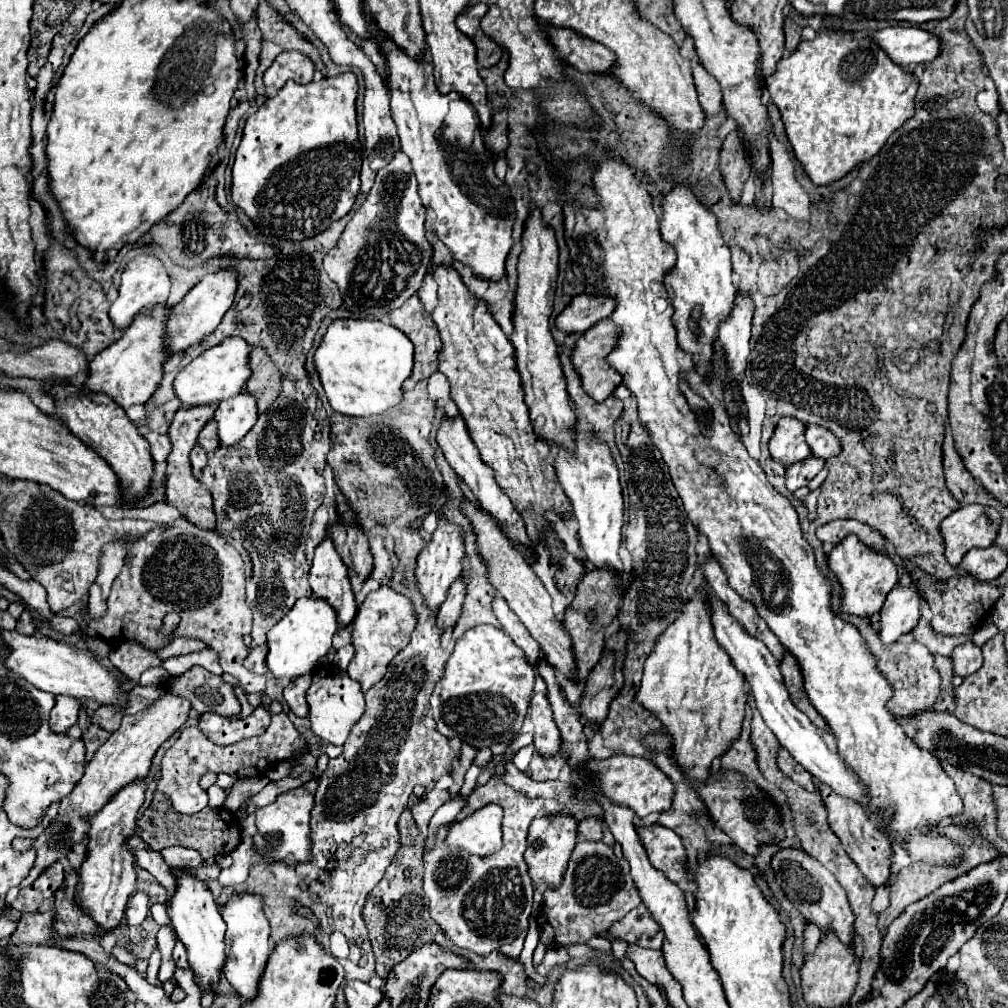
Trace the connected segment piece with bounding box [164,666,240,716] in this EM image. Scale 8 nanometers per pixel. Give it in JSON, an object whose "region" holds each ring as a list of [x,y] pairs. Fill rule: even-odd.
{"region":[[[192,666],[182,676],[170,678],[164,688],[174,696],[186,698],[198,714],[212,710],[220,716],[232,716],[240,712],[240,702],[236,700],[232,686],[202,666]]]}

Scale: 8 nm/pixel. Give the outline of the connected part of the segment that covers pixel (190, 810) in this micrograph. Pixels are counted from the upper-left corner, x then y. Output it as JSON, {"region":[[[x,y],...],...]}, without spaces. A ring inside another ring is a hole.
{"region":[[[286,712],[272,714],[272,722],[264,734],[230,746],[216,746],[196,726],[188,726],[180,732],[180,738],[166,750],[162,758],[158,790],[164,796],[170,796],[170,802],[178,813],[192,815],[208,804],[208,794],[200,788],[200,778],[206,772],[214,772],[214,774],[226,772],[234,778],[256,778],[256,776],[264,776],[278,762],[306,750],[308,744],[304,736],[294,728]]]}

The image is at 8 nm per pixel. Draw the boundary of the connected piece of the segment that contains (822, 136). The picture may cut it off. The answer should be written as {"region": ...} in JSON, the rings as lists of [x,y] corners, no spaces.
{"region":[[[832,30],[818,32],[814,40],[802,42],[798,50],[784,56],[778,62],[776,72],[766,78],[766,90],[782,114],[792,150],[816,186],[832,184],[876,156],[894,130],[898,130],[914,114],[916,88],[918,82],[914,76],[904,74],[904,70],[894,64],[886,52],[878,48],[878,44],[872,40],[842,36],[842,32]]]}

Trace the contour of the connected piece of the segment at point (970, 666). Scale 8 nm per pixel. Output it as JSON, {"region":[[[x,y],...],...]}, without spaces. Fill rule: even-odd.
{"region":[[[972,642],[960,644],[952,650],[952,662],[954,662],[954,674],[966,678],[982,668],[982,650]]]}

